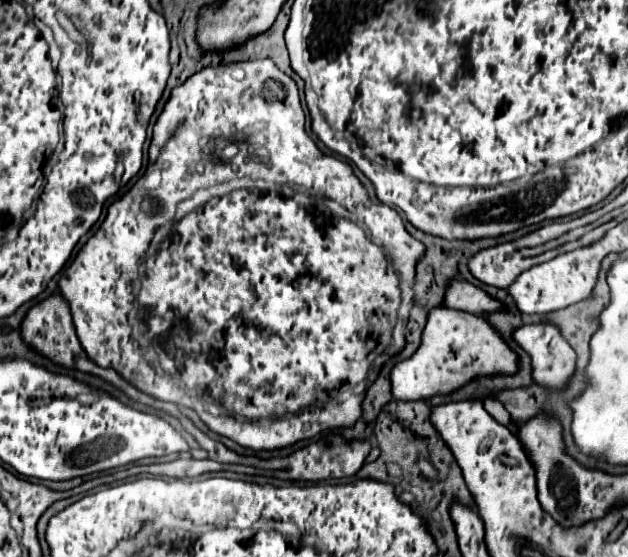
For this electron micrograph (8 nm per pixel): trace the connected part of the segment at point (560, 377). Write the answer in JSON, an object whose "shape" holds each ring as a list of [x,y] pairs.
{"shape":[[[552,323],[522,325],[522,327],[514,329],[512,337],[530,355],[530,359],[532,359],[532,377],[538,385],[544,385],[544,387],[564,387],[566,385],[566,381],[574,373],[576,353],[568,345],[568,341],[560,335],[560,329],[556,325],[552,325]]]}

